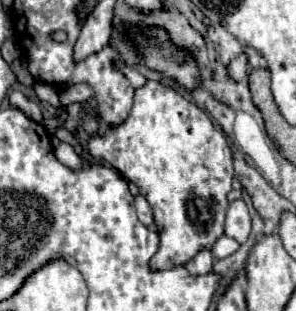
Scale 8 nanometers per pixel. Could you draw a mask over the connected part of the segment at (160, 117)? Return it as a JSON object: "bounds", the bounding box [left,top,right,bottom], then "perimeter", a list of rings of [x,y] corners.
{"bounds":[89,81,233,271],"perimeter":[[[147,81],[147,85],[135,93],[135,103],[129,119],[119,127],[109,129],[103,137],[91,137],[89,153],[97,161],[105,161],[115,167],[127,181],[135,183],[141,195],[149,201],[161,239],[157,253],[149,261],[149,267],[153,271],[185,265],[199,251],[211,249],[213,243],[223,235],[225,211],[229,205],[227,193],[231,191],[229,183],[233,181],[233,155],[223,131],[217,131],[207,113],[193,101],[187,101],[175,89],[159,81]]]}

